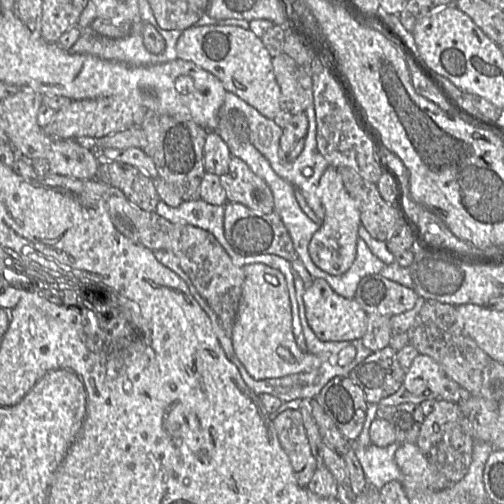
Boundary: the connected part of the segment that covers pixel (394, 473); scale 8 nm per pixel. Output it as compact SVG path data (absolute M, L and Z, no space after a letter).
M357 440L350 442L369 487L380 490L390 481L401 482L402 473L395 461L395 452L401 444L396 442L386 447L379 447L373 443L369 446L361 446Z

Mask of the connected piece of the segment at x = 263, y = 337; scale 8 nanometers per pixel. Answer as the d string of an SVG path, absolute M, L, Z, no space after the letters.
M257 263L243 266L245 279L238 307L238 312L230 339L236 357L246 371L255 379L280 378L290 374L311 372L319 366L315 355L303 352L297 346L292 331L292 314L289 291L283 273L267 265Z

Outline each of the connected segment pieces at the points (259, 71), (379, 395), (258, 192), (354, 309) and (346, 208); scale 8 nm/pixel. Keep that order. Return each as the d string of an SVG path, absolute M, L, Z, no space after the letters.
M192 26L182 31L176 44L177 58L190 61L212 73L233 93L268 119L281 110L280 87L273 71L272 57L261 38L249 29L234 26Z
M388 345L355 366L348 377L363 390L368 404L377 404L400 388L405 371Z
M232 158L228 170L220 176L220 183L227 203L242 204L261 213L274 211L270 188L243 160Z
M314 279L311 285L305 288L303 296L303 305L306 321L318 339L325 342L350 341L361 338L367 328L367 313L353 299L344 298L338 295L329 284L323 279Z
M328 166L320 177L317 196L321 202L324 216L319 229L313 234L308 253L312 262L322 271L338 276L344 274L356 257L356 245L360 228L360 213L357 204L346 191L336 167Z

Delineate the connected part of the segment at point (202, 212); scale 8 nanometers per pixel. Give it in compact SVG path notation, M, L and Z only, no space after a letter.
M203 200L183 201L179 206L172 207L160 201L155 212L174 224L187 224L210 232L222 244L224 206L209 204Z

